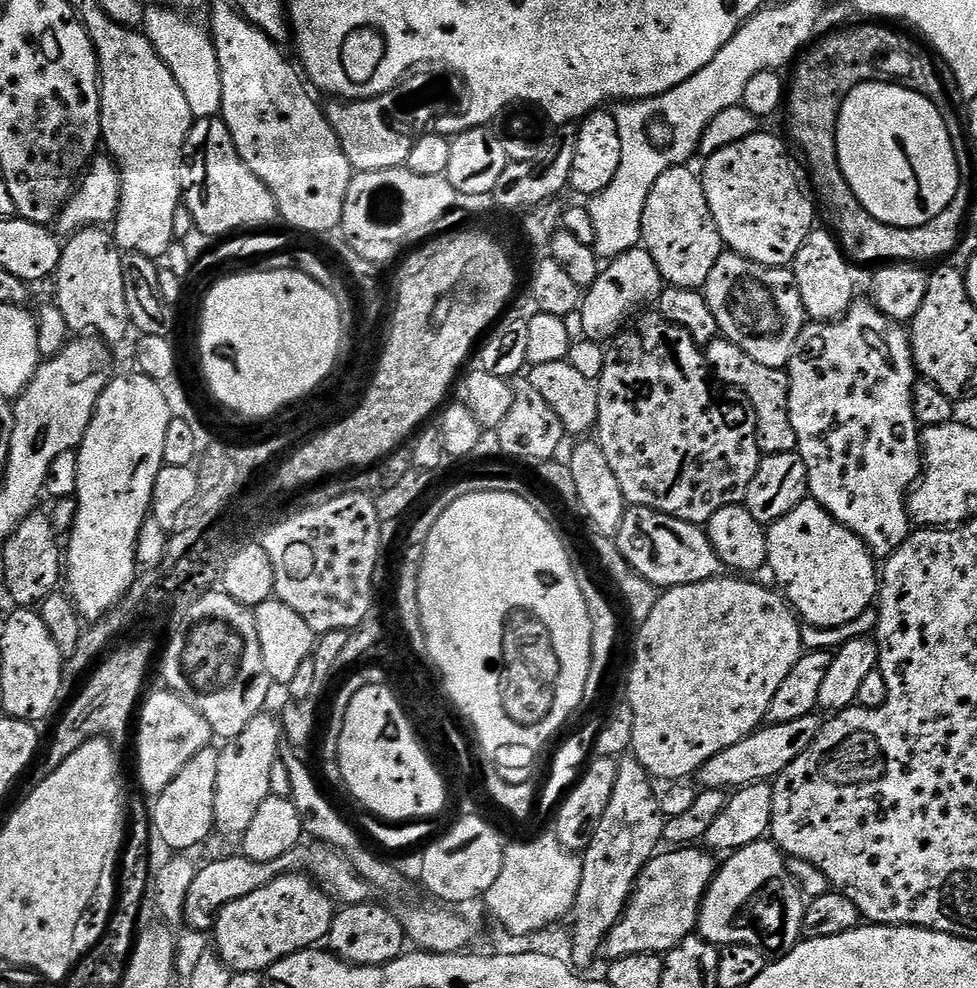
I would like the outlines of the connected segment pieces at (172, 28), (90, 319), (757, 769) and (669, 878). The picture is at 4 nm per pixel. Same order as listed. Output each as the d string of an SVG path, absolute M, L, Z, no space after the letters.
M171 6L144 9L142 31L144 37L154 46L158 58L166 62L174 82L182 89L182 94L190 106L196 120L220 116L222 106L222 70L218 70L218 54L212 45L212 37L203 23L195 24L191 15Z
M103 227L83 228L80 232L73 232L63 241L60 250L60 261L54 273L54 281L56 280L56 296L54 302L62 310L62 314L66 318L69 329L76 334L99 334L105 341L113 342L120 336L120 331L125 327L129 327L128 307L126 306L126 286L122 286L122 253L116 247L116 241L111 231L105 230Z
M813 714L806 718L794 718L794 722L765 723L746 738L742 738L742 742L714 754L714 758L706 761L698 773L699 787L735 790L745 788L748 784L775 781L780 772L786 770L786 766L790 766L794 758L798 758L798 754L802 754L812 745L822 727L821 717L818 717L819 715Z
M676 846L668 851L672 852L661 851L653 856L650 863L640 871L640 877L636 879L636 887L632 889L632 897L628 900L627 908L614 926L614 930L610 930L610 934L604 940L602 952L605 957L608 956L609 961L621 960L630 954L647 952L666 954L671 948L678 946L678 942L682 942L697 931L704 895L708 893L708 887L712 885L712 880L716 876L717 857L700 846Z

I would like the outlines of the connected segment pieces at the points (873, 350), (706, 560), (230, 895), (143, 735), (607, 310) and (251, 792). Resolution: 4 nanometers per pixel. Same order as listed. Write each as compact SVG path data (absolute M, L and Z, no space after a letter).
M857 299L846 315L831 322L808 322L798 334L798 342L792 351L792 357L786 369L788 374L788 405L790 406L790 426L794 426L796 451L800 453L808 475L808 496L816 500L842 526L851 532L868 547L876 558L887 558L906 542L910 535L910 517L908 514L908 493L919 480L922 471L922 449L920 446L921 429L914 418L912 406L912 387L917 382L916 361L912 358L910 332L897 320L886 318L872 303L871 299Z
M625 507L620 529L614 539L626 562L630 562L642 578L661 590L714 580L726 572L722 558L718 558L707 531L701 525L670 518L670 514L662 514L658 510Z
M319 842L308 845L309 848L301 846L290 850L290 854L282 854L282 858L274 858L274 862L254 862L243 854L235 854L236 856L224 854L219 858L209 859L209 864L197 871L186 896L183 919L187 927L207 933L215 925L216 915L227 904L238 898L246 898L246 894L254 894L254 890L262 890L262 886L274 882L274 878L293 870L303 870L317 884L327 889L341 905L362 904L369 899L370 885L355 872L351 862L339 851Z
M167 690L150 692L143 697L139 705L134 740L136 736L136 776L140 779L141 786L149 792L149 797L155 798L162 790L166 790L166 786L170 786L170 782L174 782L178 770L182 770L182 766L186 766L186 762L190 762L194 754L198 754L203 748L213 743L214 737L210 722L206 722L206 718L202 718L202 714L198 714L198 710L194 710L194 706L183 700L177 692Z
M642 246L631 248L617 260L611 261L601 271L598 279L583 293L578 309L580 328L584 331L581 332L583 339L608 342L619 336L625 325L644 310L639 308L646 307L651 300L652 303L659 301L660 293L665 287L654 258L650 258L650 254Z
M261 714L248 723L246 730L219 749L218 786L214 794L215 831L239 838L254 818L258 806L272 795L270 766L279 761L279 740L282 737L280 721L275 715Z

